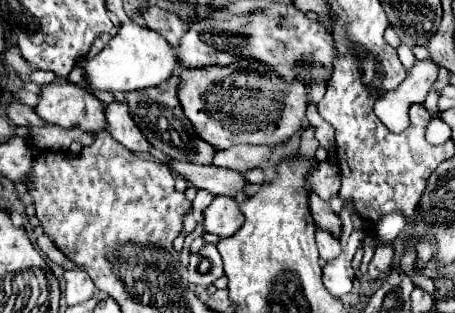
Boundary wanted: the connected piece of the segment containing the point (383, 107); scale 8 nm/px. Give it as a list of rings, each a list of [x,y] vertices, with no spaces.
[[[431,60],[417,62],[401,86],[379,96],[375,114],[391,132],[403,132],[409,126],[409,106],[425,102],[425,96],[437,78],[437,70],[439,66]]]

